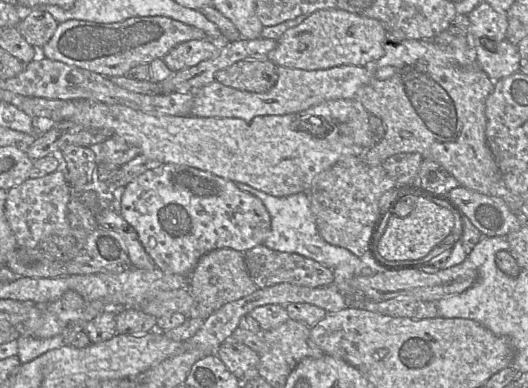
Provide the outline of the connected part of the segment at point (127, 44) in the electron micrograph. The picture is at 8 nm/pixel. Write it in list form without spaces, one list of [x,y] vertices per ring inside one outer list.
[[[163,16],[132,17],[115,23],[97,23],[70,19],[58,24],[51,39],[42,47],[45,58],[77,66],[105,77],[124,76],[131,68],[150,64],[163,57],[175,46],[190,40],[205,39],[205,33],[193,26]]]

